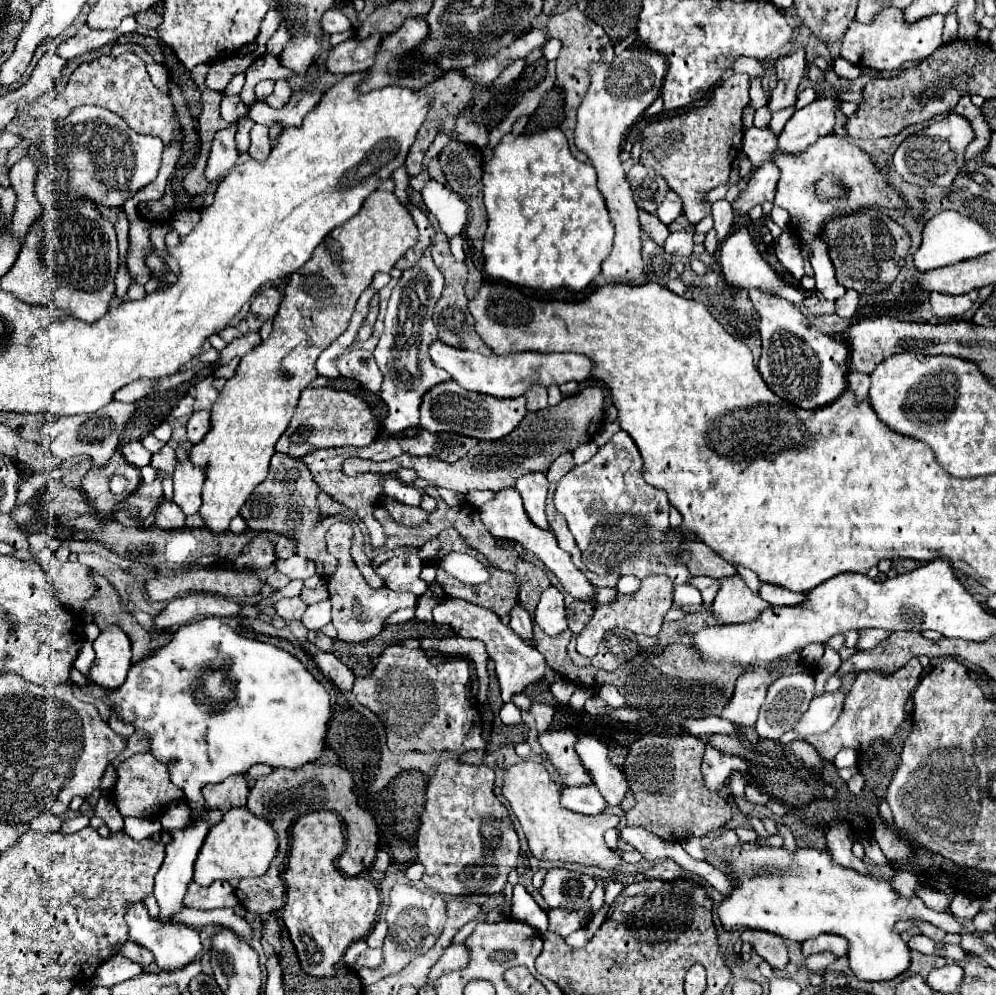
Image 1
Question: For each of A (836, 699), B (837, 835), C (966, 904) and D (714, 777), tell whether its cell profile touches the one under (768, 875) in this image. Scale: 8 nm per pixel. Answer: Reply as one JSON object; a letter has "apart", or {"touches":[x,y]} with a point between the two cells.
{"A":"apart","B":{"touches":[843,865]},"C":{"touches":[955,917]},"D":"apart"}

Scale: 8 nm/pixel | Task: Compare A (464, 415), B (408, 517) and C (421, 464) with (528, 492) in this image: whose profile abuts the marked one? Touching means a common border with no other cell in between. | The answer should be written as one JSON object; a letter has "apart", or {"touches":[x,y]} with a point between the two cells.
{"A":"apart","B":"apart","C":{"touches":[525,474]}}

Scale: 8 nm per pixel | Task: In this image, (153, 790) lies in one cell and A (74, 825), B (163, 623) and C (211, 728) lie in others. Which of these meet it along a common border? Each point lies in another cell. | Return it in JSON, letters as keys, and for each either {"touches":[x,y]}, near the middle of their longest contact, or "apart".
{"A":"apart","B":"apart","C":{"touches":[168,774]}}

